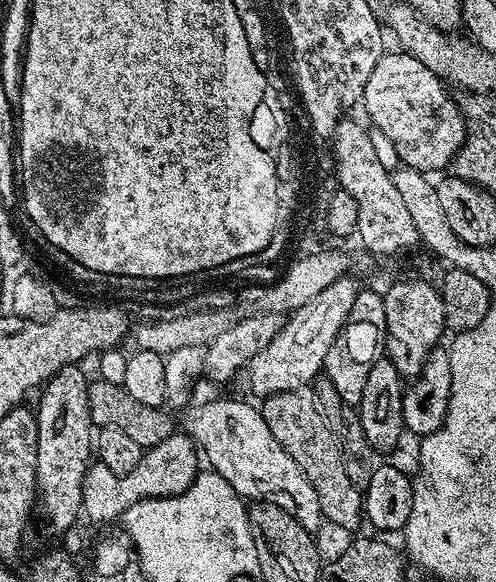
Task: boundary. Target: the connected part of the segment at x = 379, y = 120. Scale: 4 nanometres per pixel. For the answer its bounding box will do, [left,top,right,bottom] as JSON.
[362,54,466,173]

